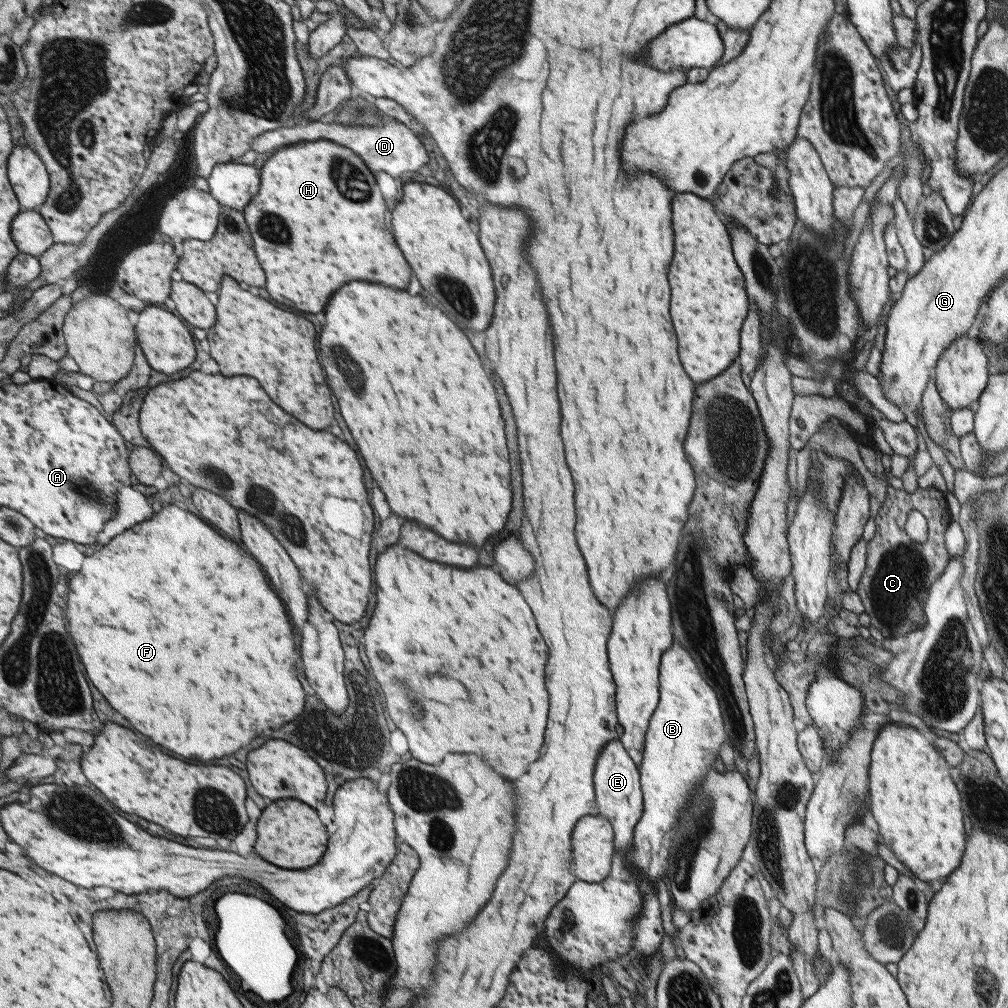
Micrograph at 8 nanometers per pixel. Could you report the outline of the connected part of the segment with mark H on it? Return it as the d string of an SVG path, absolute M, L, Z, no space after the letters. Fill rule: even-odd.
M325 139L301 141L278 149L277 154L271 156L262 168L261 192L245 207L244 214L245 218L249 220L249 226L251 226L251 232L255 238L257 256L267 272L267 290L271 292L271 296L275 300L285 302L291 308L319 314L325 310L331 296L349 280L379 282L379 284L385 284L389 288L399 288L399 290L407 288L411 272L409 272L409 266L405 264L399 248L395 246L389 230L385 228L385 218L383 218L385 202L373 182L373 176L367 172L365 164L349 148L343 148L335 142ZM339 160L349 162L349 164L341 163L340 177L355 176L353 172L353 168L355 168L359 174L363 174L369 187L363 181L350 179L346 181L349 189L342 192L342 182L335 180L335 166L339 164Z

